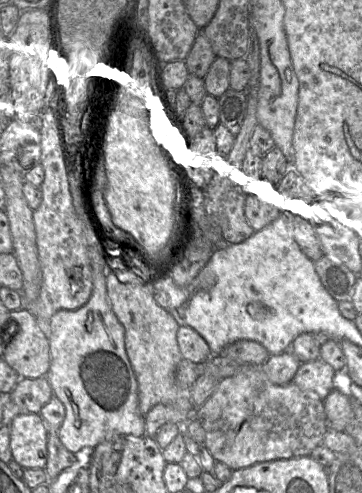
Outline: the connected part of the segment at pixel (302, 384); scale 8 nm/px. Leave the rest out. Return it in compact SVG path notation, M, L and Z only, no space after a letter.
M318 358L301 363L292 383L301 390L314 391L322 400L333 390L335 370L331 365Z

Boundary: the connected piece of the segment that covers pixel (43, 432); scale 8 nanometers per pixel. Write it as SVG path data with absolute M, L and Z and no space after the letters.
M16 413L8 422L12 460L23 469L44 469L49 427L40 413Z

